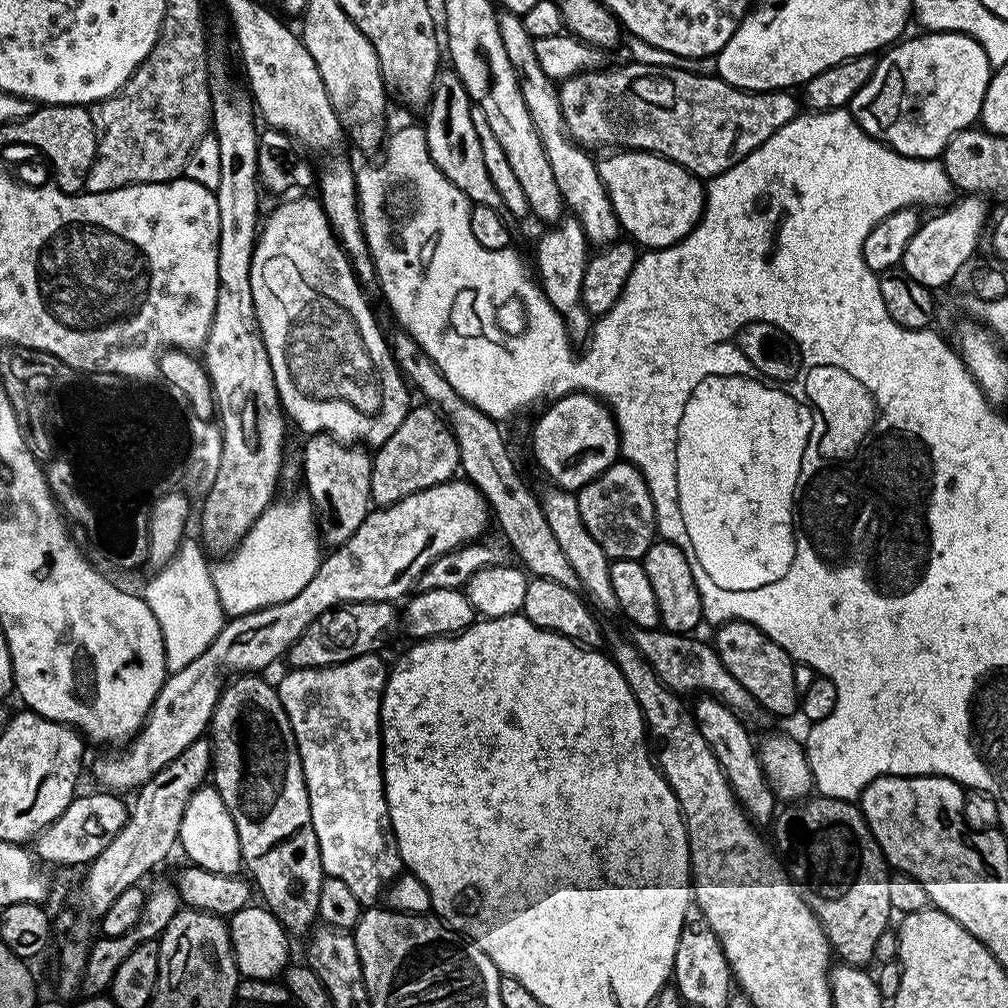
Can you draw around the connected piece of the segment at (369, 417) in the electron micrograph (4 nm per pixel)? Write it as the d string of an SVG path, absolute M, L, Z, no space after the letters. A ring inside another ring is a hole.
M308 194L296 195L281 199L284 201L263 217L250 266L256 323L268 352L280 407L289 417L300 412L305 433L337 438L357 436L369 440L372 446L382 445L406 418L410 407L409 385L396 367L389 341L386 336L384 340L376 325L376 316L364 297L365 289L329 226L319 199L311 200Z

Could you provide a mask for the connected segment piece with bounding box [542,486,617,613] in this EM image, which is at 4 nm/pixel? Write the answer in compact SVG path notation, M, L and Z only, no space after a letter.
M555 486L549 487L549 489L549 492L543 493L542 496L546 522L550 522L550 530L554 530L554 538L558 538L558 542L562 546L562 554L566 554L570 566L574 566L574 574L578 574L580 579L580 588L587 593L591 603L597 609L605 608L606 611L615 613L617 607L614 586L610 586L610 559L598 542L590 536L589 530L586 530L586 525L582 522L582 515L578 512L575 495Z

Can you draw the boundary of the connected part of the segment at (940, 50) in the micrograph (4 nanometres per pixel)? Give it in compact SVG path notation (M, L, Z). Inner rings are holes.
M929 32L919 35L913 40L901 39L877 59L874 74L870 74L866 86L862 86L862 90L854 94L850 111L857 126L867 136L873 136L903 156L915 160L930 160L943 153L954 134L973 127L979 121L982 98L986 98L986 86L994 69L986 58L986 50L982 50L982 46L974 42L974 38L957 32Z

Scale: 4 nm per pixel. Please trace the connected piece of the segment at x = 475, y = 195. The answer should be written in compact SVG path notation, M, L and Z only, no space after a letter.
M455 70L437 72L432 96L428 99L428 107L422 119L426 146L434 166L438 166L438 170L442 170L442 174L446 174L446 178L454 182L454 186L458 186L458 190L462 190L462 194L466 194L472 204L490 206L490 210L503 213L505 207L502 194L498 194L494 182L490 182L490 170L486 170L482 142L478 142L478 130L474 130L473 107L466 86L462 86L462 78L458 78Z

